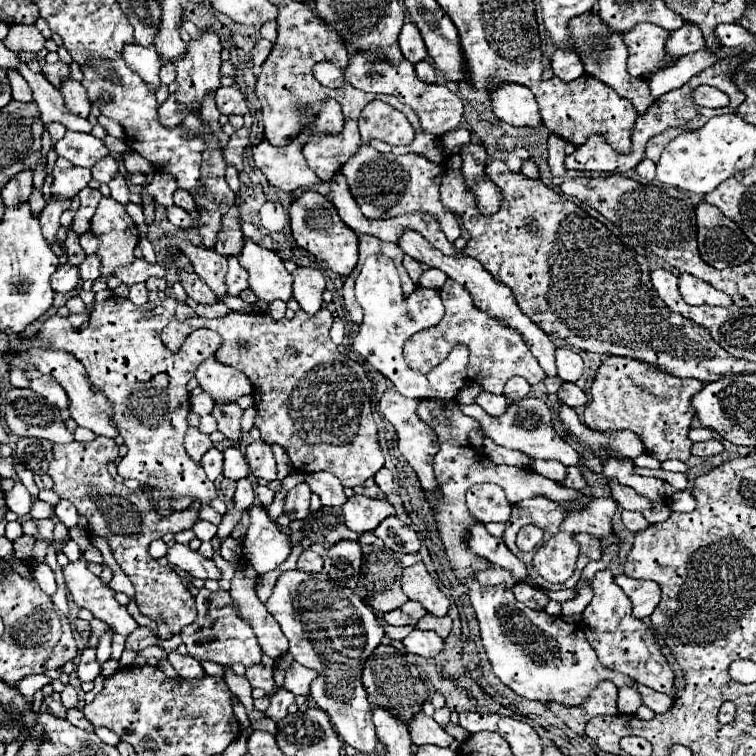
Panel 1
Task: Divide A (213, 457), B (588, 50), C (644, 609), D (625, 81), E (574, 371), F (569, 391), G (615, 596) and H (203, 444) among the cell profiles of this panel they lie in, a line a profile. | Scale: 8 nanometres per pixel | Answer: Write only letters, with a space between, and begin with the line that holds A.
A
B D
C
E
F
G
H

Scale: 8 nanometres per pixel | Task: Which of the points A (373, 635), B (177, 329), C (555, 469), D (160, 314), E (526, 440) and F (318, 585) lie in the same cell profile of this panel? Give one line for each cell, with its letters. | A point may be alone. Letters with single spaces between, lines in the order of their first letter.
A F
B
C
D
E

